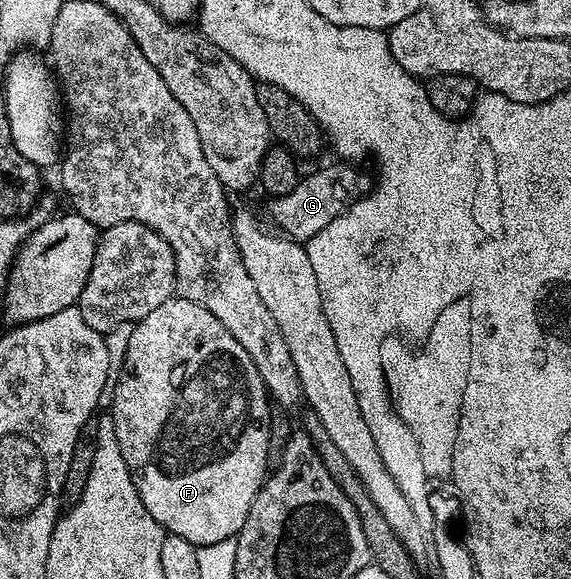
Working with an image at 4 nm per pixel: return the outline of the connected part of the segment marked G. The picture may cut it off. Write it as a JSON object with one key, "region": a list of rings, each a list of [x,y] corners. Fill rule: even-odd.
{"region":[[[334,160],[331,166],[322,166],[315,174],[299,177],[298,183],[288,195],[271,197],[266,203],[270,213],[269,221],[285,237],[294,242],[307,243],[320,228],[328,228],[336,216],[340,216],[352,204],[360,201],[372,189],[372,178],[361,170],[361,165],[346,160]],[[350,165],[350,166],[349,166]],[[274,222],[275,223],[274,223]],[[278,226],[279,227],[278,227]]]}

